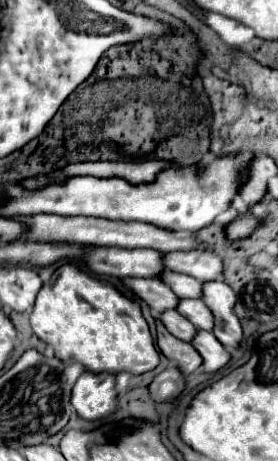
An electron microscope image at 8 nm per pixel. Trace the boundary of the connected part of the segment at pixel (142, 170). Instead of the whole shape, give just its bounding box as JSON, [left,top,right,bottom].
[51,161,171,181]

